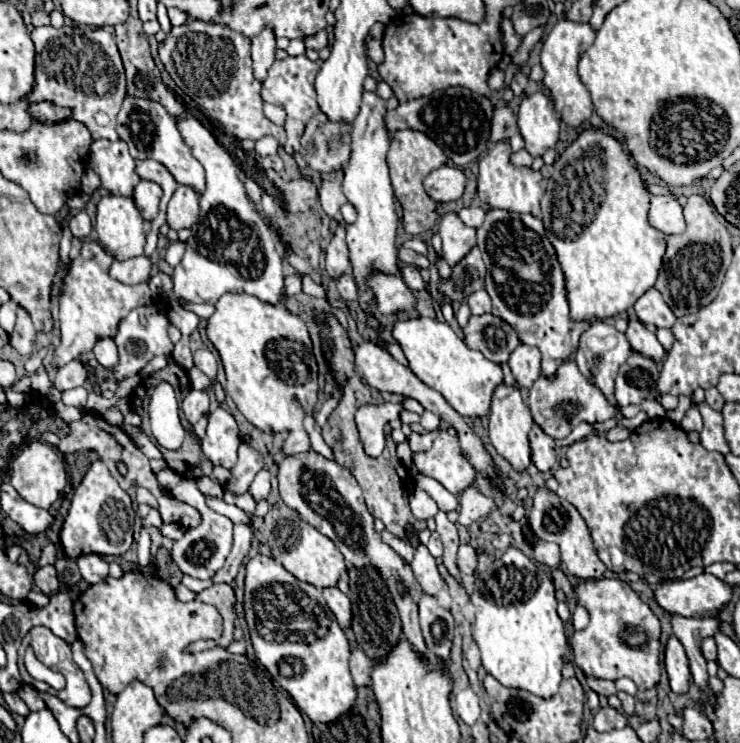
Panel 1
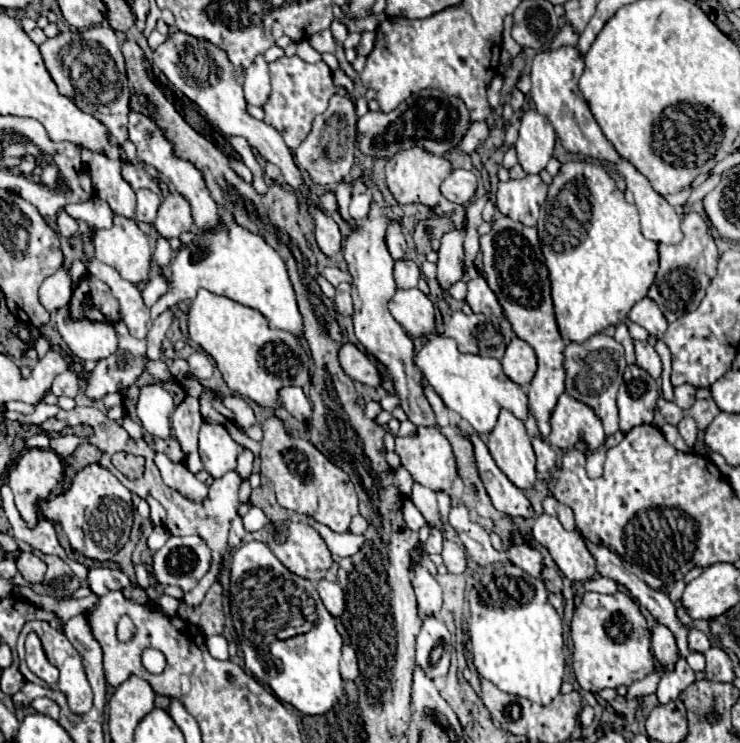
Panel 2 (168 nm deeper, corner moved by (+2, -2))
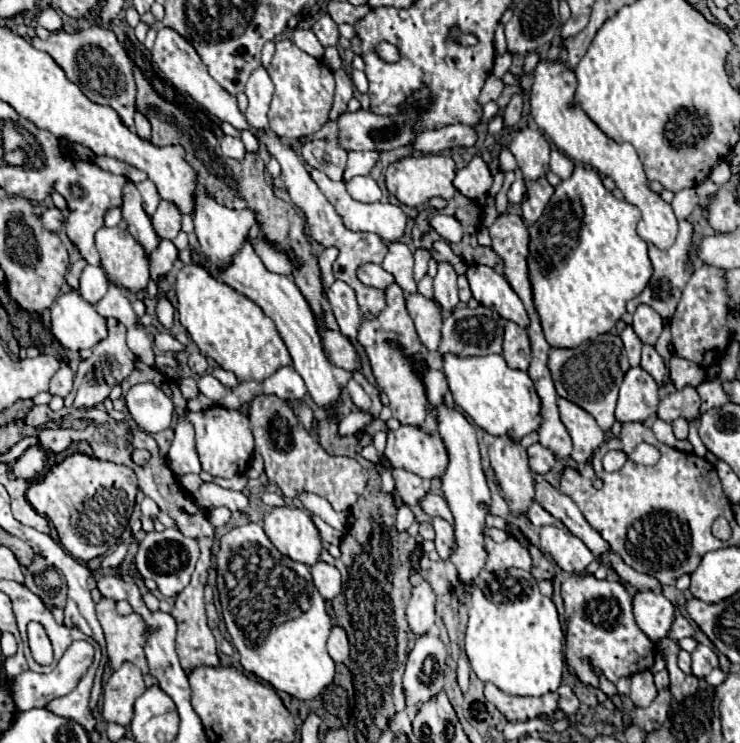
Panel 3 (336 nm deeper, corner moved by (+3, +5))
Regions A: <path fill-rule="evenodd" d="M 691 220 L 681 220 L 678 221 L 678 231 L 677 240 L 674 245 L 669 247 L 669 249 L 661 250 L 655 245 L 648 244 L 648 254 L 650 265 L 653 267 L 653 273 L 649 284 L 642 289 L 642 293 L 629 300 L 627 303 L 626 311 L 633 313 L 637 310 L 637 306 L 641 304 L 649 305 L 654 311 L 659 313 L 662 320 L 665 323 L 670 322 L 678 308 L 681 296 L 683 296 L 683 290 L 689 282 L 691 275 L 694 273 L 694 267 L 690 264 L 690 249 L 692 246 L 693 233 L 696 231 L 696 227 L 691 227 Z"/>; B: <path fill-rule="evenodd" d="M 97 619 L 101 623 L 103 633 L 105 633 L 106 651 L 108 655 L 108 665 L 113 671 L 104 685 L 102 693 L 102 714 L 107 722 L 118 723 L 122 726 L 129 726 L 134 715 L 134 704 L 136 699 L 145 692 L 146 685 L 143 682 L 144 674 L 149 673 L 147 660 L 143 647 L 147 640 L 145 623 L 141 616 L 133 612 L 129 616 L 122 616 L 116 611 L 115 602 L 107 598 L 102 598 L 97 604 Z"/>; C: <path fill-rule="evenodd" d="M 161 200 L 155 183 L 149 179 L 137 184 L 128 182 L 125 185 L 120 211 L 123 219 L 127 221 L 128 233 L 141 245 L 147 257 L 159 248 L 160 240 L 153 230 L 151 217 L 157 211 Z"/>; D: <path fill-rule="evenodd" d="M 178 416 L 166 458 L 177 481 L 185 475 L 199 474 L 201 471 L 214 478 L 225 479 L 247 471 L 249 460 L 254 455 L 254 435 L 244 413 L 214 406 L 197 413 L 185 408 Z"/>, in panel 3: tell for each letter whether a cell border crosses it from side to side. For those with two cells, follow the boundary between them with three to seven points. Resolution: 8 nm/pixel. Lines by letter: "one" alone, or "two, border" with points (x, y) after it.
A: one
B: two, border (113, 671), (123, 662), (130, 661), (143, 674)
C: two, border (136, 184), (144, 211), (150, 218)
D: two, border (188, 410), (184, 418), (192, 426), (193, 447), (196, 450), (202, 470)

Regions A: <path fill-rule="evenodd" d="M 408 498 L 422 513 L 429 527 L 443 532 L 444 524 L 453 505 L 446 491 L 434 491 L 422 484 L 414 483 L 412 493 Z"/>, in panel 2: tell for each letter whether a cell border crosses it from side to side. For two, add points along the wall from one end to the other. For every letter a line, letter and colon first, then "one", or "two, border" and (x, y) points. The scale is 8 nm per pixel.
A: two, border (435, 491), (440, 517), (445, 521)

